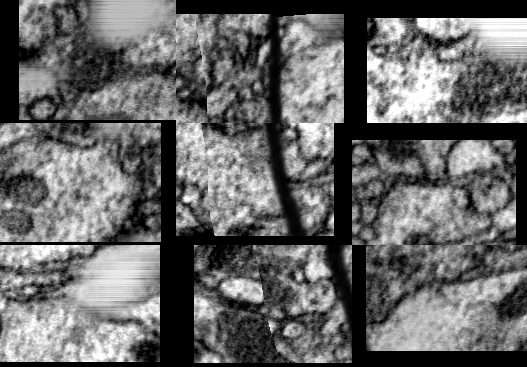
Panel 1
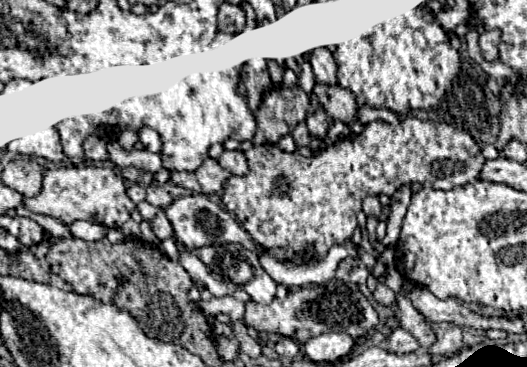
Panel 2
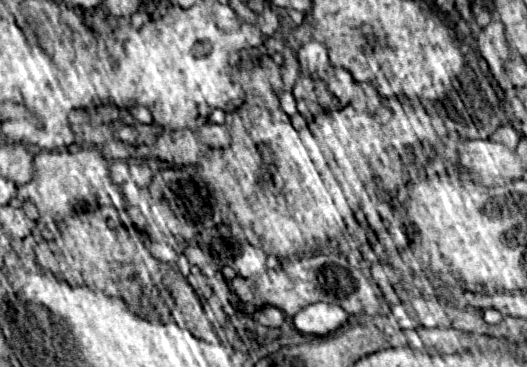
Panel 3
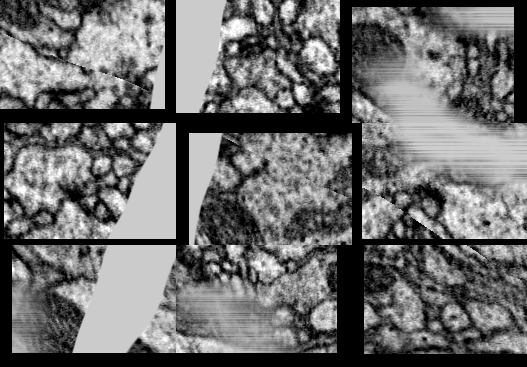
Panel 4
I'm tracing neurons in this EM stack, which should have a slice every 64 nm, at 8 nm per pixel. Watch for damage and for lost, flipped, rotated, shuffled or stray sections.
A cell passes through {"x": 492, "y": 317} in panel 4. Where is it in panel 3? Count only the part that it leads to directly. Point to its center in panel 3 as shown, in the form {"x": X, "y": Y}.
{"x": 429, "y": 315}

